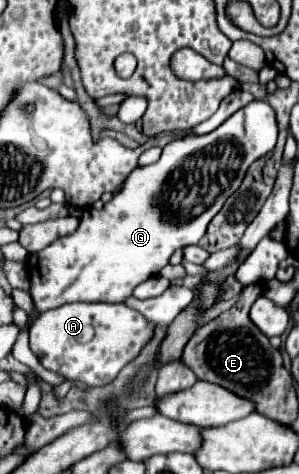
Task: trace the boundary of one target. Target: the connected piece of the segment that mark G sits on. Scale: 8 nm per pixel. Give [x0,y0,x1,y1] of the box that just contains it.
[26,101,278,311]

